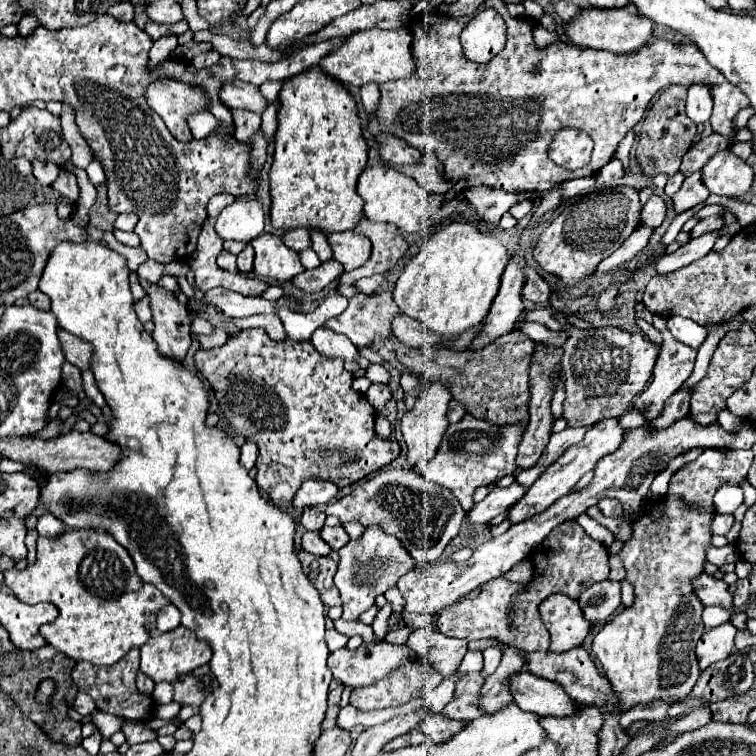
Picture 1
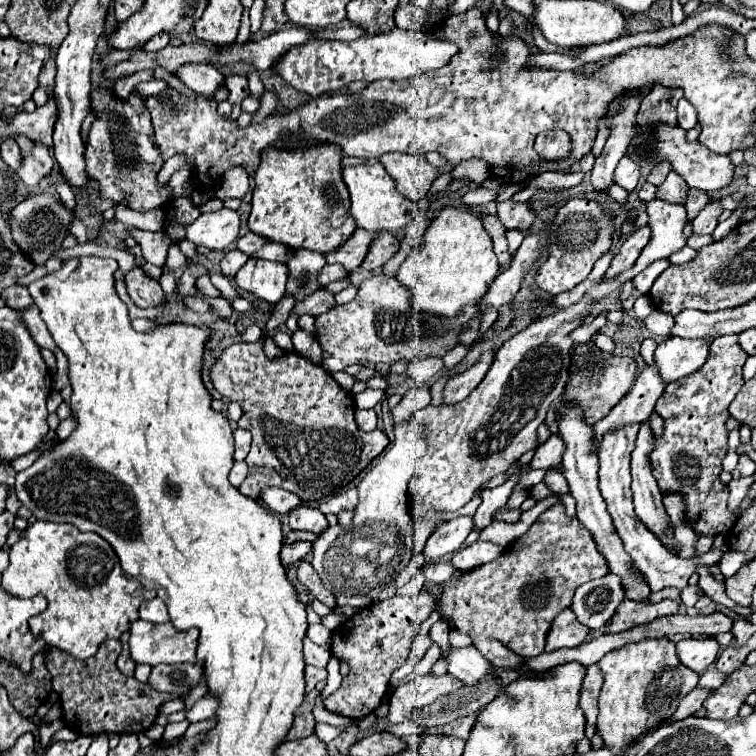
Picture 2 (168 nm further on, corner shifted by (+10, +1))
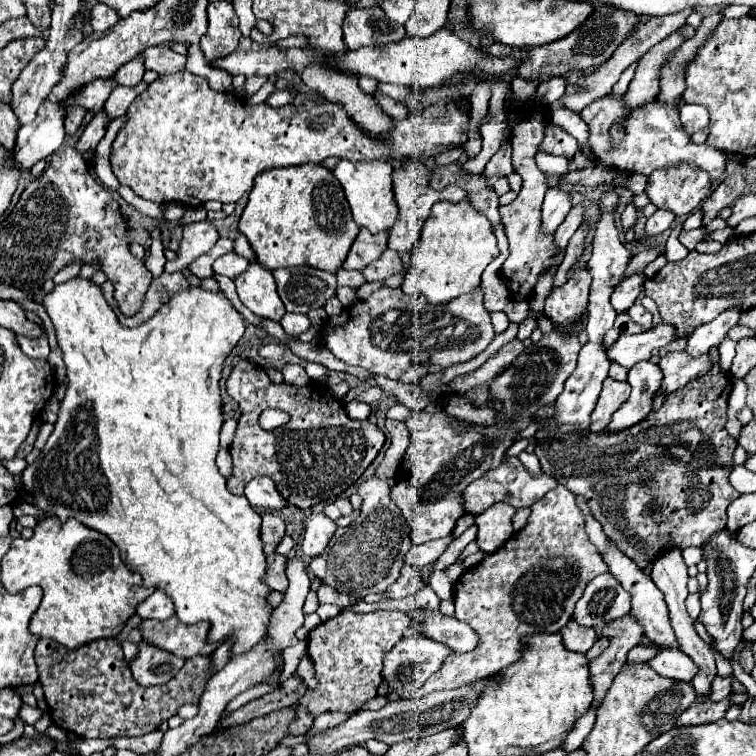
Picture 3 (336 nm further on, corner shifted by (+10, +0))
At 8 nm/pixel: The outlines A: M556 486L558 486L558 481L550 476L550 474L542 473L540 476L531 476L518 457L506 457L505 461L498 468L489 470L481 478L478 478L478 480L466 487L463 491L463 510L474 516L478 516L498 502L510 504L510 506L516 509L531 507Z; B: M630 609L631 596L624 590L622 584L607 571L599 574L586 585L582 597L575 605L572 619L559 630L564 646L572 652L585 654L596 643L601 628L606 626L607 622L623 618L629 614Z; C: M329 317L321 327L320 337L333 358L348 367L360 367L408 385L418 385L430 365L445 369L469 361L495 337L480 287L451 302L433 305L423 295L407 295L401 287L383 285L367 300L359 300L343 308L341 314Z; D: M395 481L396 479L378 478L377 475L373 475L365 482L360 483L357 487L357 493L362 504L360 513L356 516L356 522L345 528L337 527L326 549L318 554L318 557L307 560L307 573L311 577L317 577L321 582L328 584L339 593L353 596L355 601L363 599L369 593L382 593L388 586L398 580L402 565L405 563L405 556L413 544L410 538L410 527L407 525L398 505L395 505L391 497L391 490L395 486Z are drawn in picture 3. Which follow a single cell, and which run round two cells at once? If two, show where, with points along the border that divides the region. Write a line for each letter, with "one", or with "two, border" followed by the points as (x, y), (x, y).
A: one
B: two, border (572, 619), (580, 625), (591, 627), (599, 632)
C: one
D: one

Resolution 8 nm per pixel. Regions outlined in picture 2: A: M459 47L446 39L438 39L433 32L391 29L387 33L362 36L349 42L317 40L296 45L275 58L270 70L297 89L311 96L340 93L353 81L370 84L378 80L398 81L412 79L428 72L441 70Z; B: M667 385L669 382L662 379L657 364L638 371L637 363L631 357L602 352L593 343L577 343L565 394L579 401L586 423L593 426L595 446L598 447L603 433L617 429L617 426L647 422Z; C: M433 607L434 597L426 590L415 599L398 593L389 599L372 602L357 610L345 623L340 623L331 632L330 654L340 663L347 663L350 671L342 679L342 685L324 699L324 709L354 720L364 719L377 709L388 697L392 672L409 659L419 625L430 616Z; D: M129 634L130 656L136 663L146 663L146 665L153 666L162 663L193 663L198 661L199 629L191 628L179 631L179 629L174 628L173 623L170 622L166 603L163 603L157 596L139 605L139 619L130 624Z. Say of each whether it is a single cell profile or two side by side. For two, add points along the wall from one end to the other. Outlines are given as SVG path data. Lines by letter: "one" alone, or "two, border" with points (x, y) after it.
A: one
B: two, border (638, 371), (633, 383), (618, 402), (592, 425)
C: one
D: two, border (139, 619), (157, 623), (169, 622)

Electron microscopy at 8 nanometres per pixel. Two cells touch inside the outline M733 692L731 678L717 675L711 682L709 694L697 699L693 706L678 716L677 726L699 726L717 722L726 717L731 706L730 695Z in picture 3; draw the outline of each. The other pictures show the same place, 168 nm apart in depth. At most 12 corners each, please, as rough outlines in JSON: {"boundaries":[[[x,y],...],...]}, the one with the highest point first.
{"boundaries":[[[717,675],[701,701],[716,703],[732,692],[731,678]],[[730,695],[716,703],[697,699],[677,726],[699,726],[726,717]]]}

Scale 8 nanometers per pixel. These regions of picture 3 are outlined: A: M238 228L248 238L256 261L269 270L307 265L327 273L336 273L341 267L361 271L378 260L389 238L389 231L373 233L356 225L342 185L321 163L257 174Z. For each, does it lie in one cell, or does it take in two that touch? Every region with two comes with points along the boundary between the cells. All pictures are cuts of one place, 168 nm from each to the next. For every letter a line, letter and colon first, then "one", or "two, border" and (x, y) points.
A: two, border (362, 228), (351, 243), (341, 263), (342, 266)

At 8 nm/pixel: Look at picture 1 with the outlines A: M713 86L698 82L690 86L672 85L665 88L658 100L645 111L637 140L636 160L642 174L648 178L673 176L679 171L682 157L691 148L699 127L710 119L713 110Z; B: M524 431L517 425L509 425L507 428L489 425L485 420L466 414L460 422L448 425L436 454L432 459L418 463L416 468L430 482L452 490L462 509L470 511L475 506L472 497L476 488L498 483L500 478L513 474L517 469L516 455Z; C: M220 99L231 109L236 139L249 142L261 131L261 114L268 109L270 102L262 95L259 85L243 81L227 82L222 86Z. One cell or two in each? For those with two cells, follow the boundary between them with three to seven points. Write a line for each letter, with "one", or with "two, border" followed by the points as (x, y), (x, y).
A: two, border (687, 87), (684, 110), (687, 116), (699, 126)
B: one
C: two, border (231, 109), (247, 109), (260, 115)

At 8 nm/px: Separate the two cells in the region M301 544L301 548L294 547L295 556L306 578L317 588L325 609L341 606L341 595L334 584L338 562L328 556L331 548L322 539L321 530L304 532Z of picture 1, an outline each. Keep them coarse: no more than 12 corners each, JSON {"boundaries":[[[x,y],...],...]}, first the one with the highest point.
{"boundaries":[[[321,530],[306,531],[301,548],[316,556],[328,556],[330,546]],[[295,546],[302,572],[325,609],[341,606],[334,584],[338,562]]]}

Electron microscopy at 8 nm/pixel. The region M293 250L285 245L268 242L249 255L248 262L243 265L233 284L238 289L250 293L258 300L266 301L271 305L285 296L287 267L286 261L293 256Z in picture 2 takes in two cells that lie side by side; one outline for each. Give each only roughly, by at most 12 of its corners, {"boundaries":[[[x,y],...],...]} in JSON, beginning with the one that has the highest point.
{"boundaries":[[[268,242],[249,258],[286,264],[293,250]],[[248,258],[233,284],[277,306],[285,263]]]}

